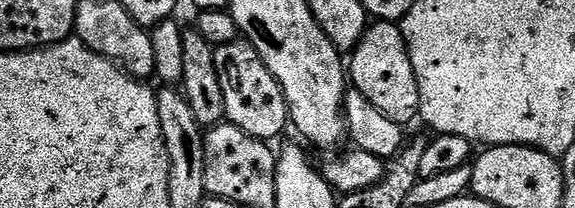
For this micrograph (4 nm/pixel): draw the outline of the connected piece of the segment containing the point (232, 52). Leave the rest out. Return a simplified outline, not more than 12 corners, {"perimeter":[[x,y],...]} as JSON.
{"perimeter":[[246,41],[215,48],[225,119],[249,137],[288,130],[285,93]]}

